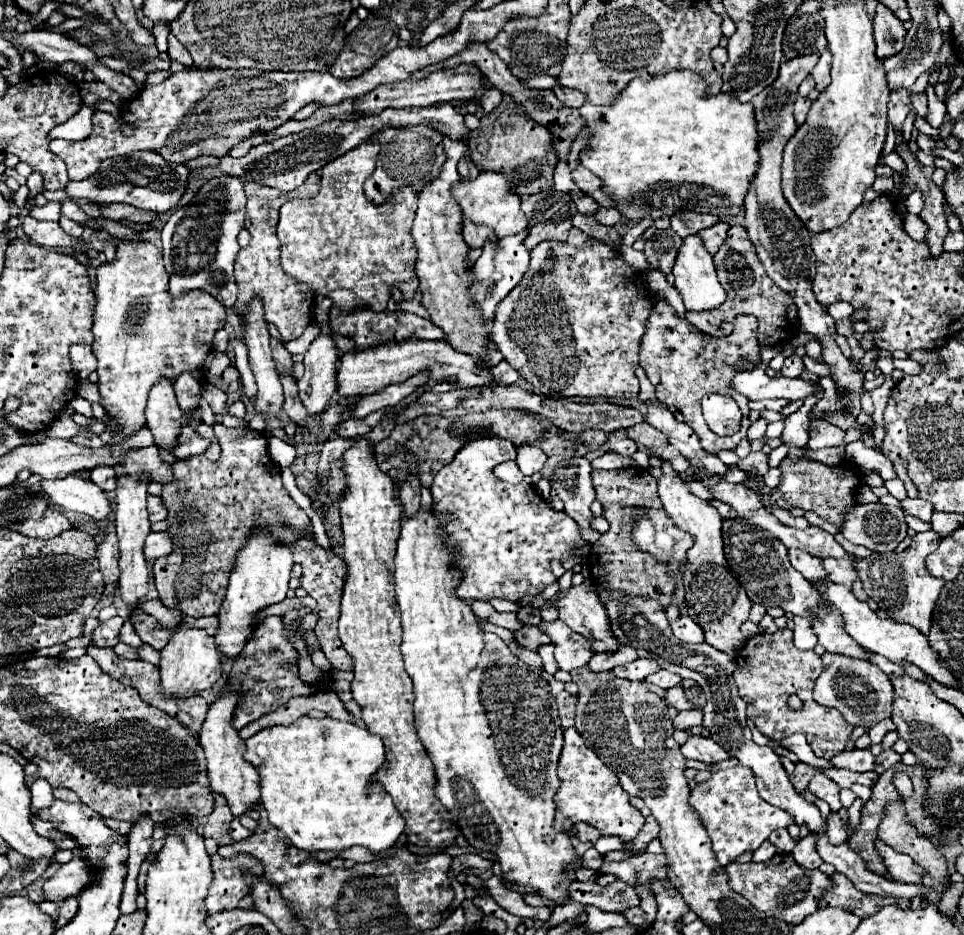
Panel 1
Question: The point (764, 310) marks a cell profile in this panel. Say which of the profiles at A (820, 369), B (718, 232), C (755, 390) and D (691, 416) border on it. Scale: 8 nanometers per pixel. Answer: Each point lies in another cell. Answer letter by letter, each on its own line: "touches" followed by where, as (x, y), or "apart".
A: apart
B: touches (723, 241)
C: touches (771, 345)
D: touches (733, 323)

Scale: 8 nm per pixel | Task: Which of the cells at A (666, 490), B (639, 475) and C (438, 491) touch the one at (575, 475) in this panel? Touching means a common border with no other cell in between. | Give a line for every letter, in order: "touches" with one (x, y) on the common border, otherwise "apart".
A: apart
B: touches (592, 484)
C: touches (572, 518)

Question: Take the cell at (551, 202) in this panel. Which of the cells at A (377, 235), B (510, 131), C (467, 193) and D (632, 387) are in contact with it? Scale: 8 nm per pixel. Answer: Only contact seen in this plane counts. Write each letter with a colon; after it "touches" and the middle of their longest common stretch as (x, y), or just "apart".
A: apart
B: touches (536, 192)
C: touches (524, 214)
D: touches (558, 241)

